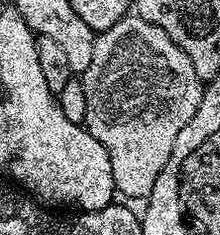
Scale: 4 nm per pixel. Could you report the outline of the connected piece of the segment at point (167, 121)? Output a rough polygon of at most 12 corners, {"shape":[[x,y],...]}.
{"shape":[[138,16],[97,33],[83,125],[148,199],[204,86]]}

